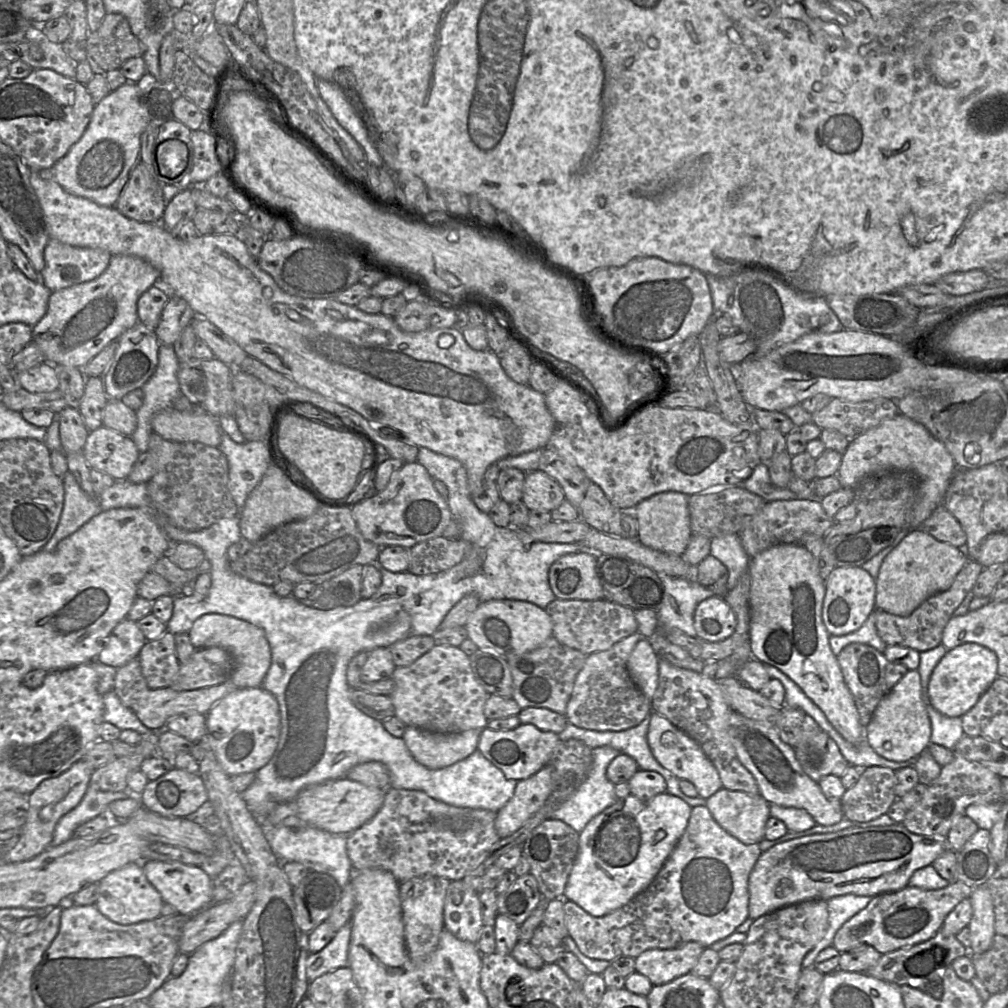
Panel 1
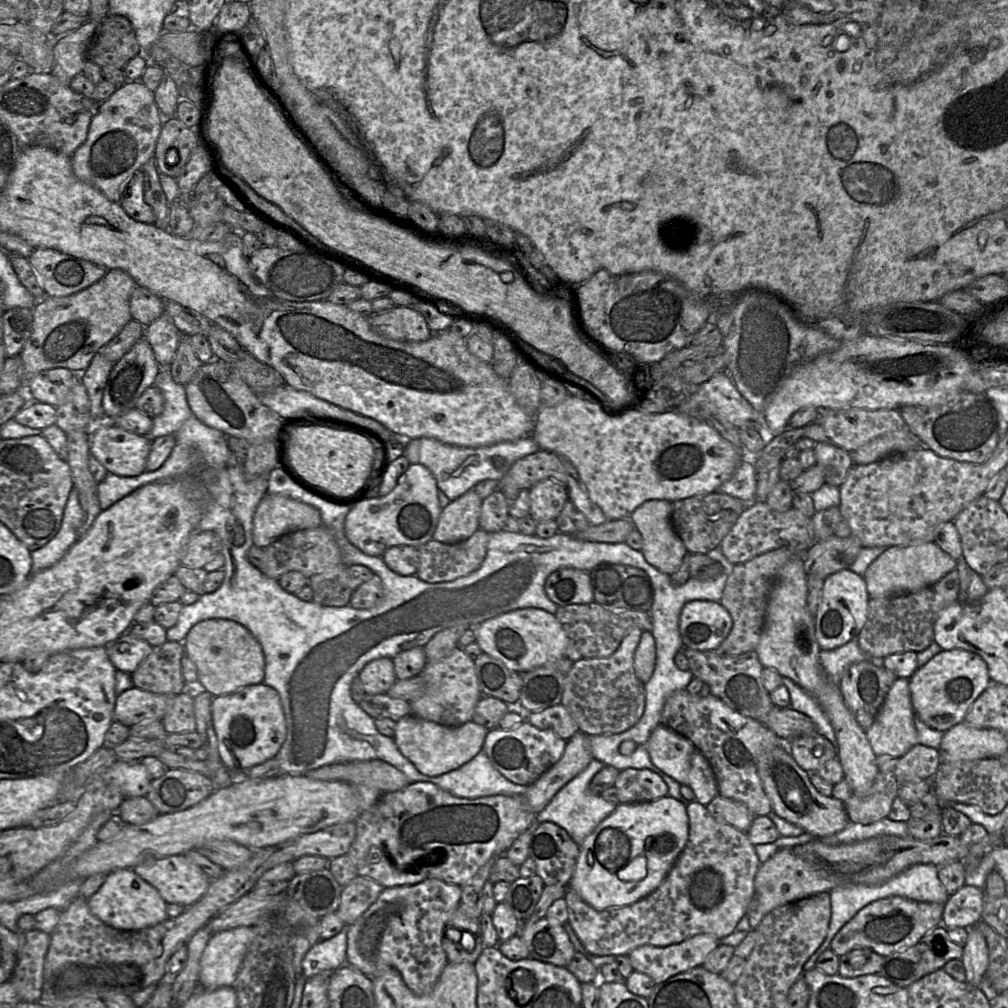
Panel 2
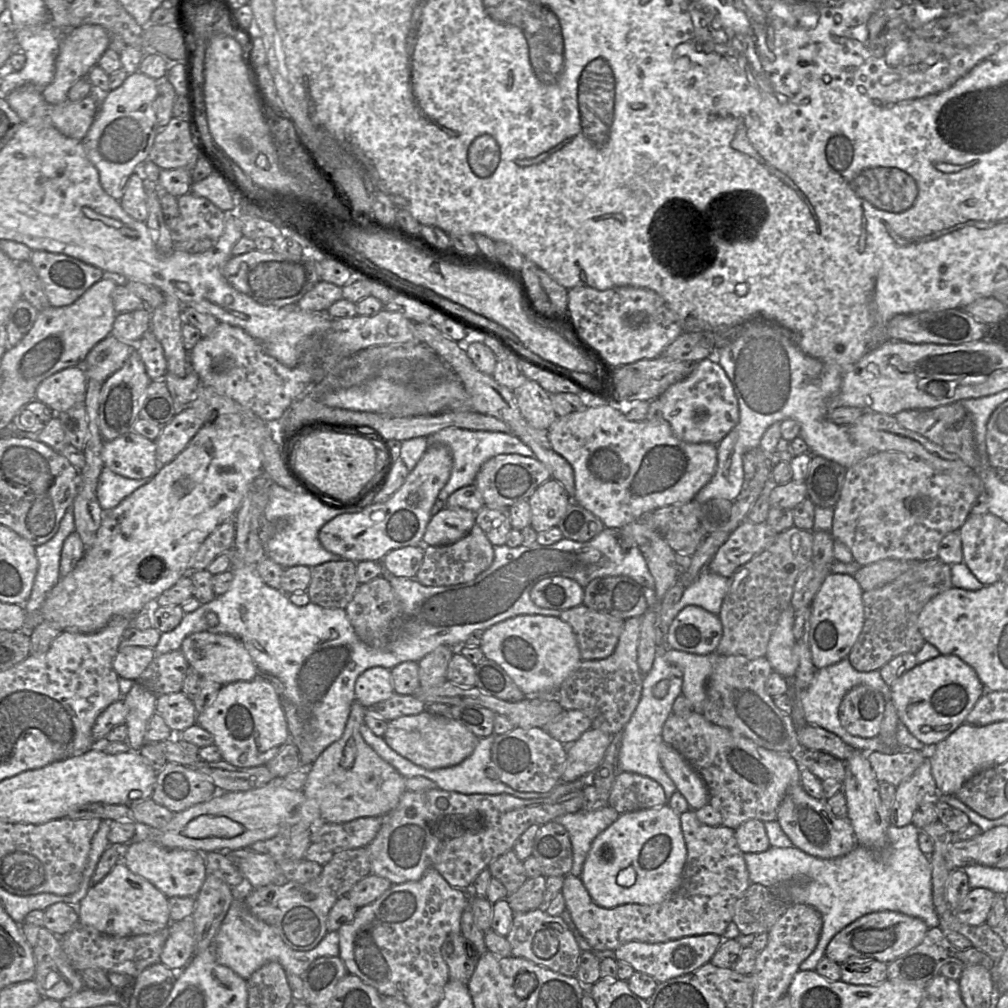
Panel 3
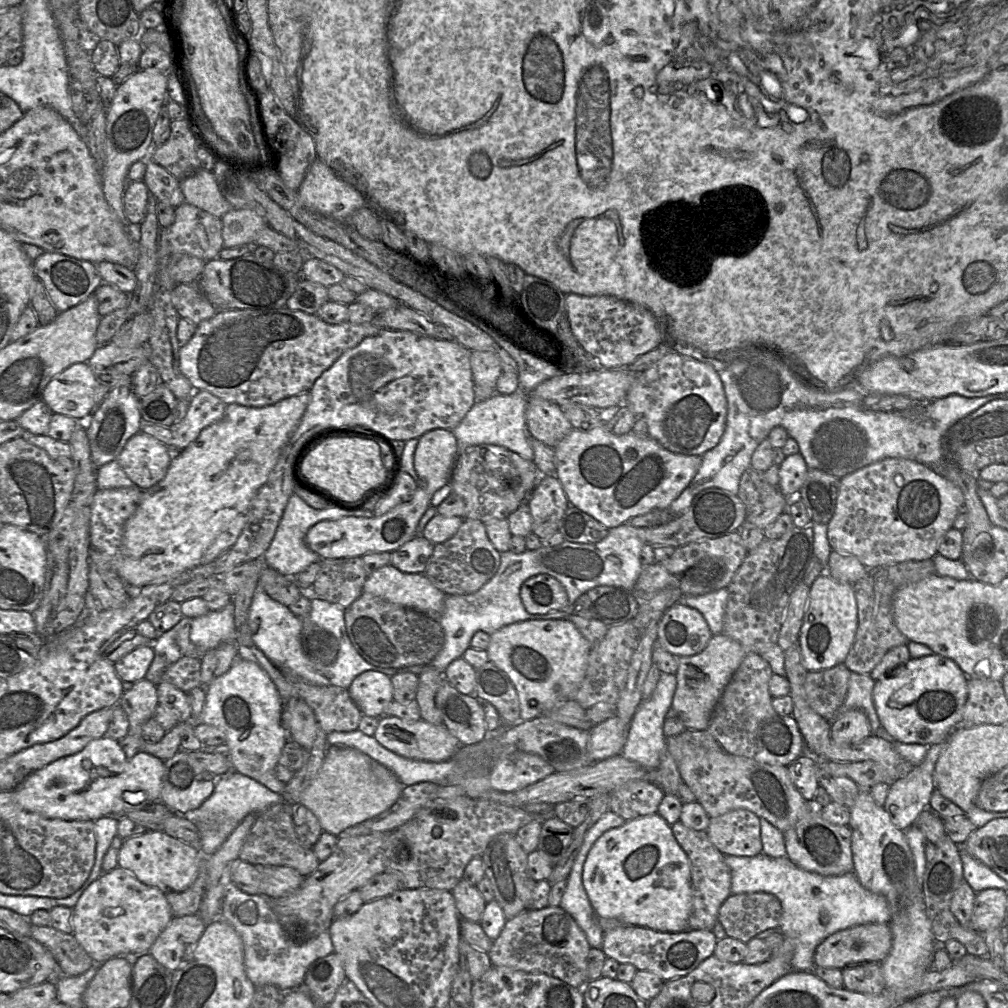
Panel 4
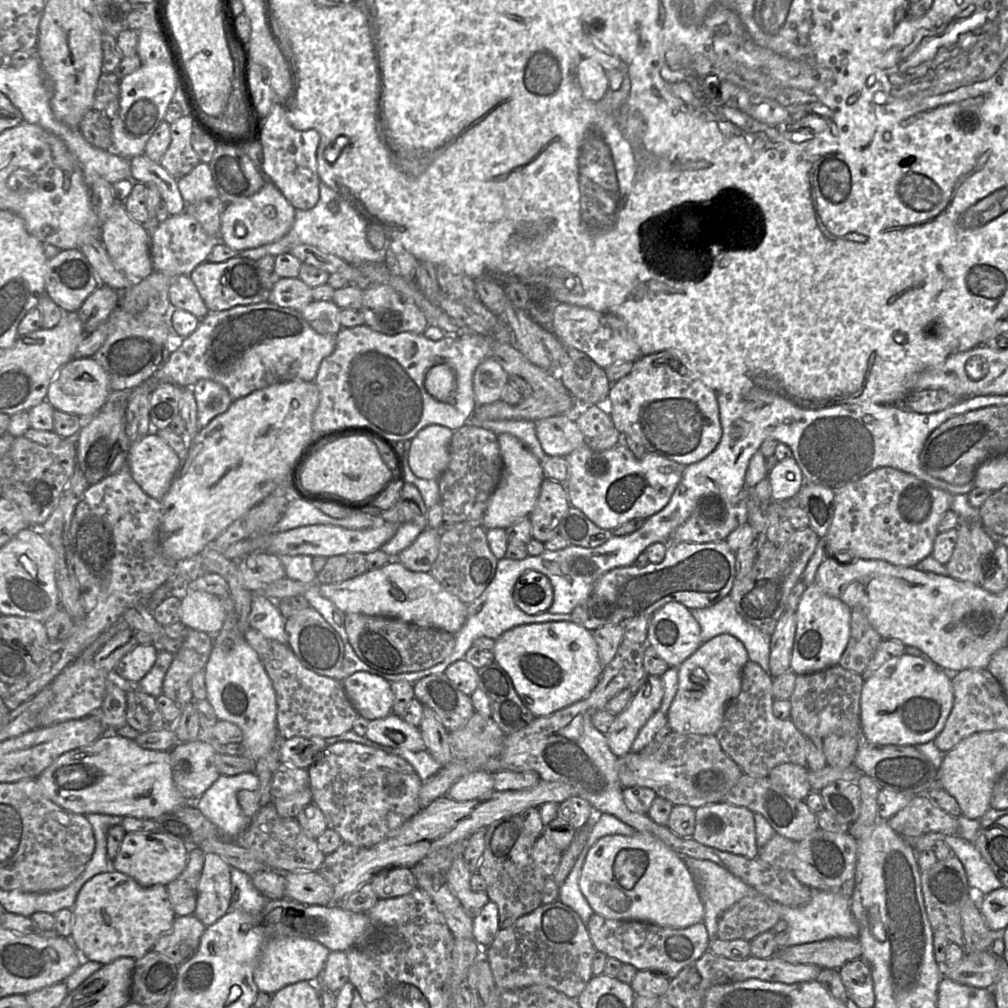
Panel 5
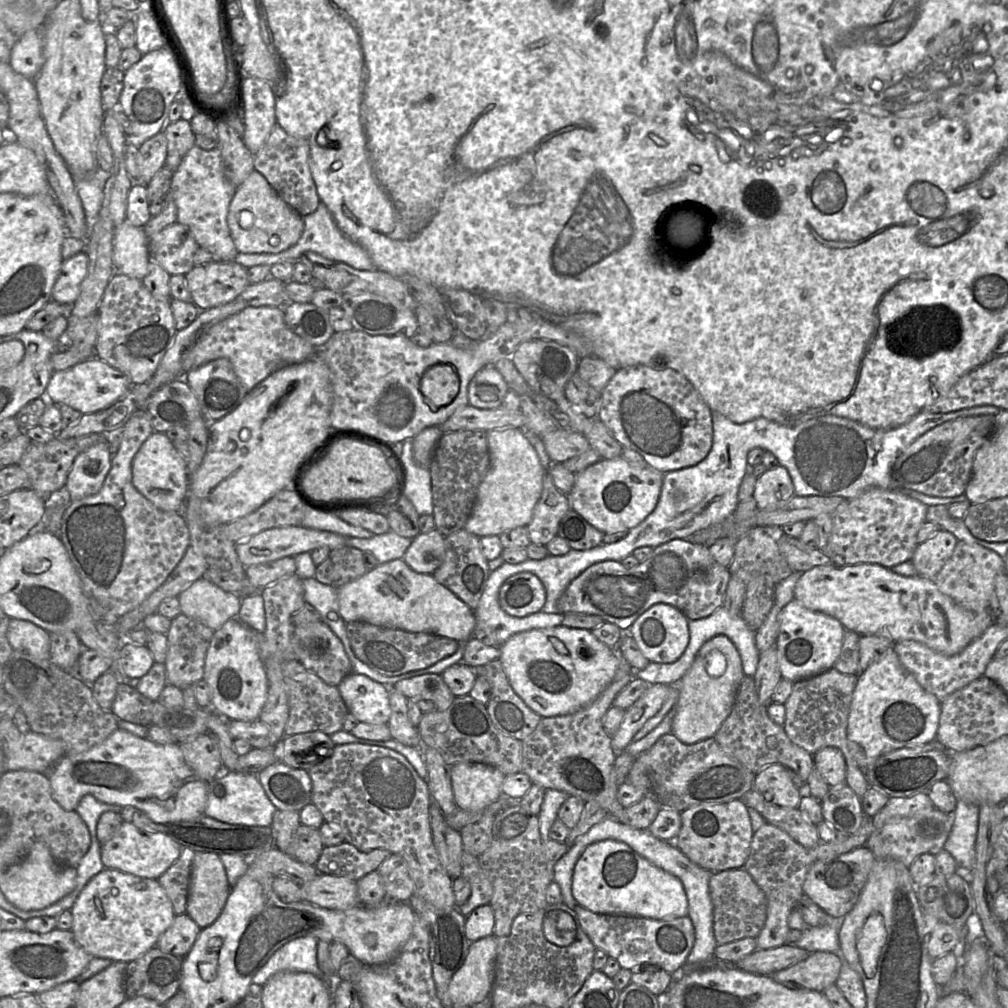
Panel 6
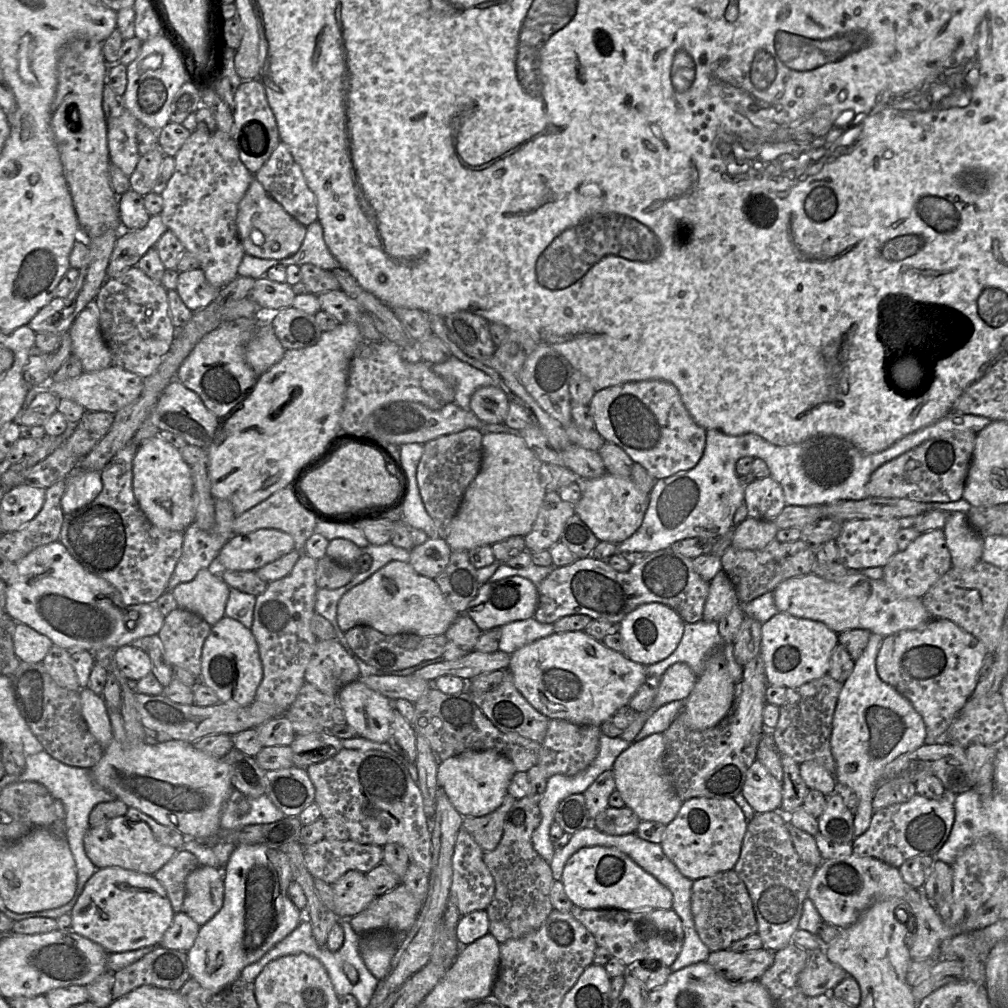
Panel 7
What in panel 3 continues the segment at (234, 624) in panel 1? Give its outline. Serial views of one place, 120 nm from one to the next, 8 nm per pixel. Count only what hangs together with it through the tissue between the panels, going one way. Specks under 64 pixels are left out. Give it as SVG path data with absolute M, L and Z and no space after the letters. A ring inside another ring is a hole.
M200 631L187 636L180 650L201 677L207 677L221 685L236 681L252 680L259 675L259 669L240 639L229 635Z

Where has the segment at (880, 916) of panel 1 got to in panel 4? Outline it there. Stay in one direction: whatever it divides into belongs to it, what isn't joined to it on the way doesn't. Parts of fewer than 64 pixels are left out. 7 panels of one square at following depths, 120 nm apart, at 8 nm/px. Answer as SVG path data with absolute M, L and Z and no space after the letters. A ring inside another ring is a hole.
M866 923L840 930L828 936L815 950L814 966L838 968L859 962L879 962L888 955L892 946L892 933L888 923Z

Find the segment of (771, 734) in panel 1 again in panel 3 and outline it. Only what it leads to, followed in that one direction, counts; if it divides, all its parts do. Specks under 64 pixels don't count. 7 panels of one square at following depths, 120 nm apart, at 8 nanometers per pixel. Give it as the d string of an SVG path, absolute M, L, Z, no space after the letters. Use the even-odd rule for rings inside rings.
M801 784L787 790L777 811L777 821L794 847L817 858L840 857L857 846L854 830L848 817L834 815L826 801L810 796Z

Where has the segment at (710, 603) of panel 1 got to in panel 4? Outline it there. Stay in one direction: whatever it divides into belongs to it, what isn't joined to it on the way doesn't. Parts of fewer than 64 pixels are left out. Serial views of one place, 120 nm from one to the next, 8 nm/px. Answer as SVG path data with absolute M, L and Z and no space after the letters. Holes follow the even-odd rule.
M675 603L662 615L657 640L674 656L693 656L703 651L713 634L696 609Z

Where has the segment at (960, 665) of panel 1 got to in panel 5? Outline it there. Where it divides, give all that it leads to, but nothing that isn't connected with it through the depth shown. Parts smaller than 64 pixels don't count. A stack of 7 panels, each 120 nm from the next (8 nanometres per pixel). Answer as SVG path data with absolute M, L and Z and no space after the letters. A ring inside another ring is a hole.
M904 654L886 661L864 680L860 697L863 741L876 744L918 745L933 741L942 731L953 706L951 674L925 656Z

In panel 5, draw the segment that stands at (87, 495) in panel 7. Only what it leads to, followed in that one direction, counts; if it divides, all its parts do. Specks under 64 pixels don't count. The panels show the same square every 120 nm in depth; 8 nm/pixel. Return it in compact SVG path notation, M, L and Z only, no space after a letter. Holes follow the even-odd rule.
M129 391L112 392L104 406L92 417L83 420L76 436L76 465L82 470L89 485L102 480L115 456L127 451L130 441L125 432L125 410Z

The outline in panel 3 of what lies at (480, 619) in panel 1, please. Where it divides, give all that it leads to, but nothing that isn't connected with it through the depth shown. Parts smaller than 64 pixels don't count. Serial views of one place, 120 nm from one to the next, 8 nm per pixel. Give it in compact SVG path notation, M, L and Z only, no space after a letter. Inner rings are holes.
M518 615L499 622L484 631L480 648L485 658L497 663L528 697L541 691L558 690L562 682L582 662L577 637L572 627L559 617Z

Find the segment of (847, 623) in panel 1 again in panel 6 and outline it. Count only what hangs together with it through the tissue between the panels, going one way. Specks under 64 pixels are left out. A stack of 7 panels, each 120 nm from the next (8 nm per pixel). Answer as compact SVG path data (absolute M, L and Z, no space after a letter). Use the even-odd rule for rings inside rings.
M795 598L781 610L778 619L776 647L782 678L795 682L818 675L834 666L846 631L839 620L808 609Z

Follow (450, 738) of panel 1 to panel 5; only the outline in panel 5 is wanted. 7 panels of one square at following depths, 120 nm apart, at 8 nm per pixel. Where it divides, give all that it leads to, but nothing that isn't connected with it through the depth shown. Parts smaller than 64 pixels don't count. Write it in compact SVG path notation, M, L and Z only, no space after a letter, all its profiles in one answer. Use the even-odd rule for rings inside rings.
M393 713L370 720L365 737L378 744L411 751L424 751L426 746L419 727Z

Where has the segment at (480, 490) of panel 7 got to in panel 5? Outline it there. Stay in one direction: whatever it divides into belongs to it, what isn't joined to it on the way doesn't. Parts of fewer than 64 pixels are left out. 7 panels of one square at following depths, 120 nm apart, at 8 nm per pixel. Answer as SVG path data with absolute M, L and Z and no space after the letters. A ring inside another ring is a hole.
M502 433L497 435L497 440L504 465L499 484L483 517L482 526L487 530L506 529L518 520L529 517L537 504L542 482L546 478L541 462L518 438L509 433Z

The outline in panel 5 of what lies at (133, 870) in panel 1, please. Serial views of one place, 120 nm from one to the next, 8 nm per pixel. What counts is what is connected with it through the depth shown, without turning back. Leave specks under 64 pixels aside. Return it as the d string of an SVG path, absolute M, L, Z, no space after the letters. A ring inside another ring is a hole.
M111 869L95 875L79 891L73 908L70 940L83 960L110 964L122 957L138 960L151 951L174 922L166 886L144 887L132 877Z

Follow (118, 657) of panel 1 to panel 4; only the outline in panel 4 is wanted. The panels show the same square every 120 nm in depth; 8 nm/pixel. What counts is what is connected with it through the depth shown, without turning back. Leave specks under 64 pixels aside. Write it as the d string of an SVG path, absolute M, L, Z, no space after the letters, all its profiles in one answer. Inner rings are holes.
M151 644L139 646L114 663L122 681L137 682L143 678L153 661L154 649Z

